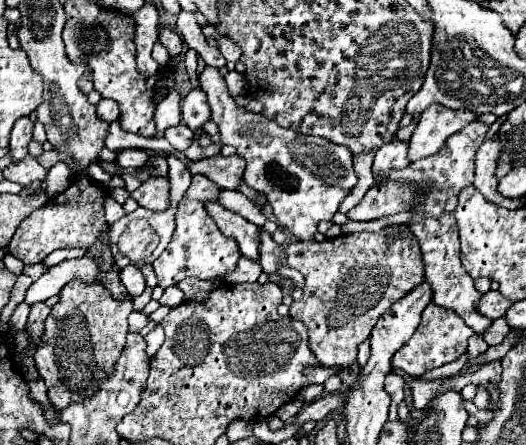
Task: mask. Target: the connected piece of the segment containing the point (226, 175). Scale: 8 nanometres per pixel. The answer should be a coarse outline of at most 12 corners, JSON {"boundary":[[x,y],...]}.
{"boundary":[[178,157],[196,175],[206,175],[218,189],[240,189],[258,205],[260,193],[240,185],[245,160],[208,157],[188,161]]}

